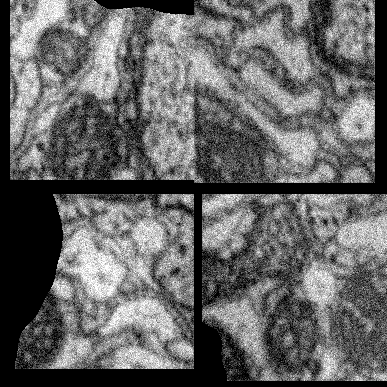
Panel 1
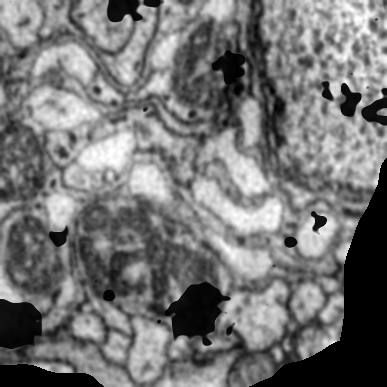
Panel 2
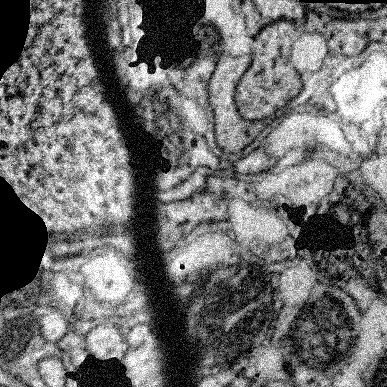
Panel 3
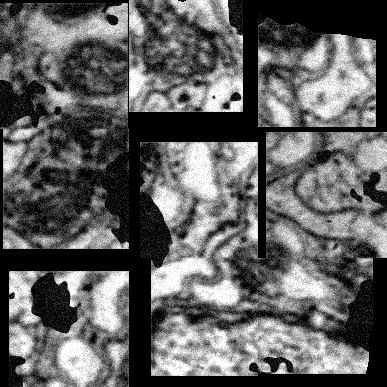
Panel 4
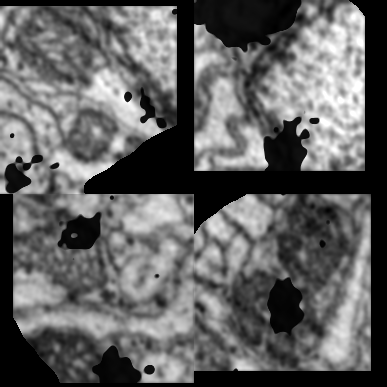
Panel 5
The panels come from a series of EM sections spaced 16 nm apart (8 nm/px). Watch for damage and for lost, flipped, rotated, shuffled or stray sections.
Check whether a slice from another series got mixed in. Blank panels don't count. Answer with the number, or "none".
none

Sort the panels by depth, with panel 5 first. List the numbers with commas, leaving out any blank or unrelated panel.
5, 1, 3, 4, 2

